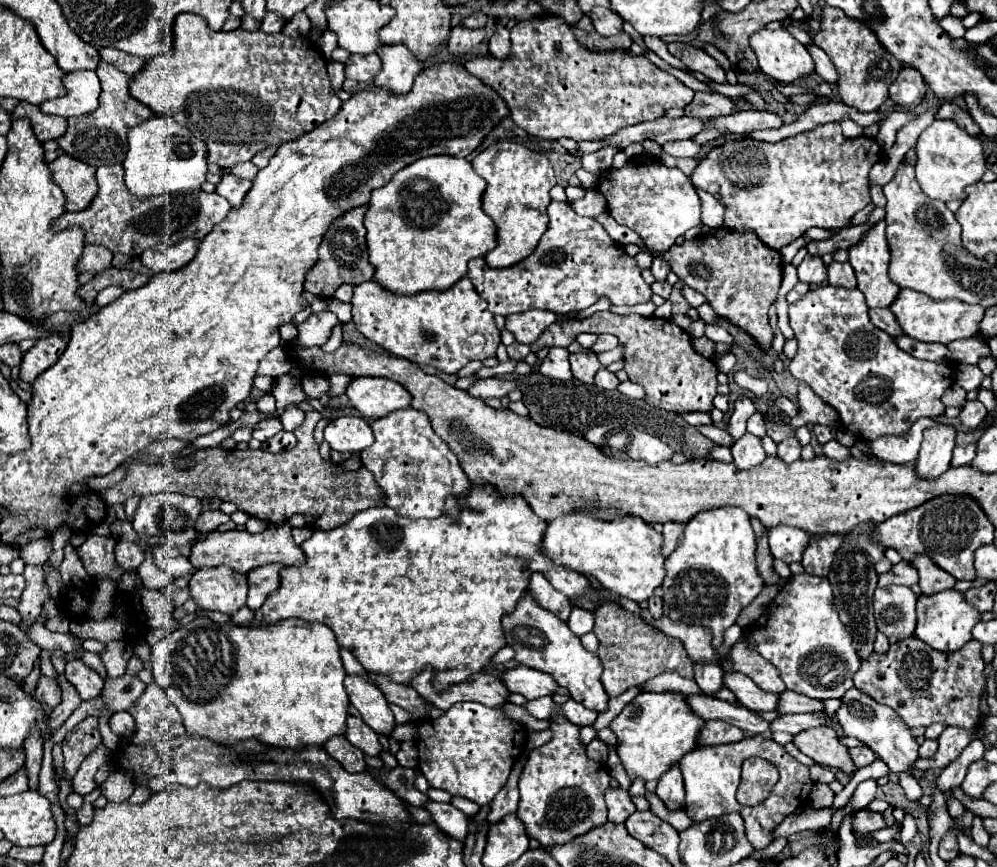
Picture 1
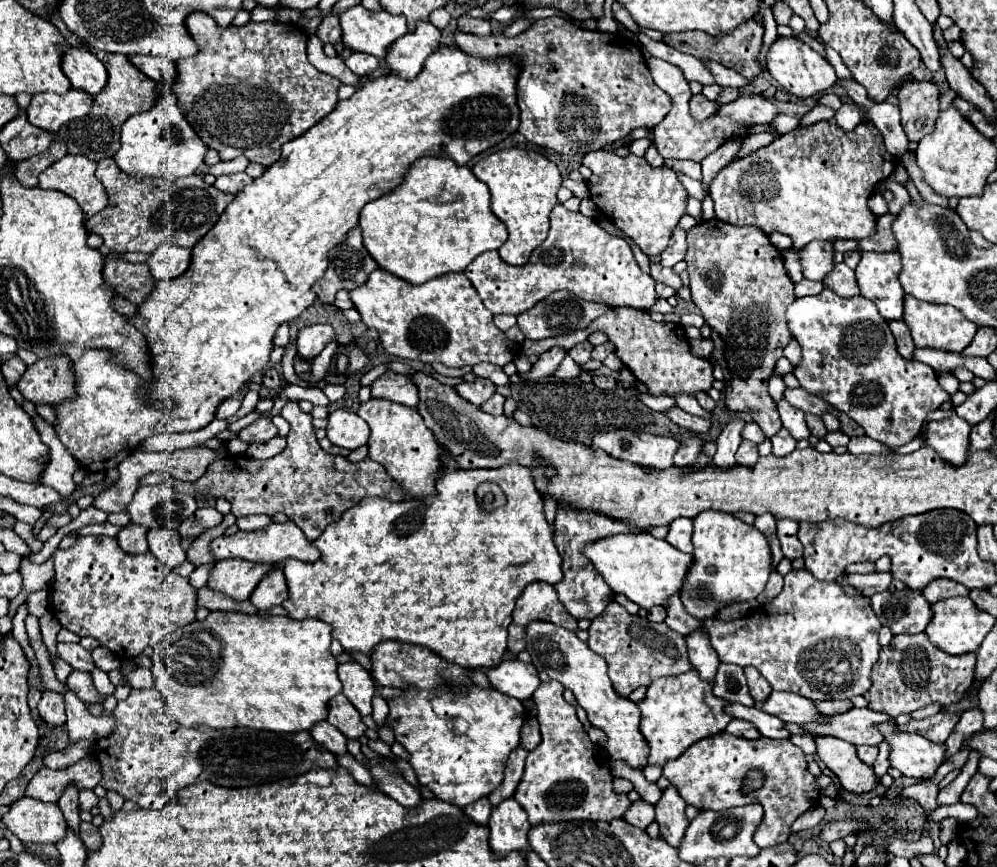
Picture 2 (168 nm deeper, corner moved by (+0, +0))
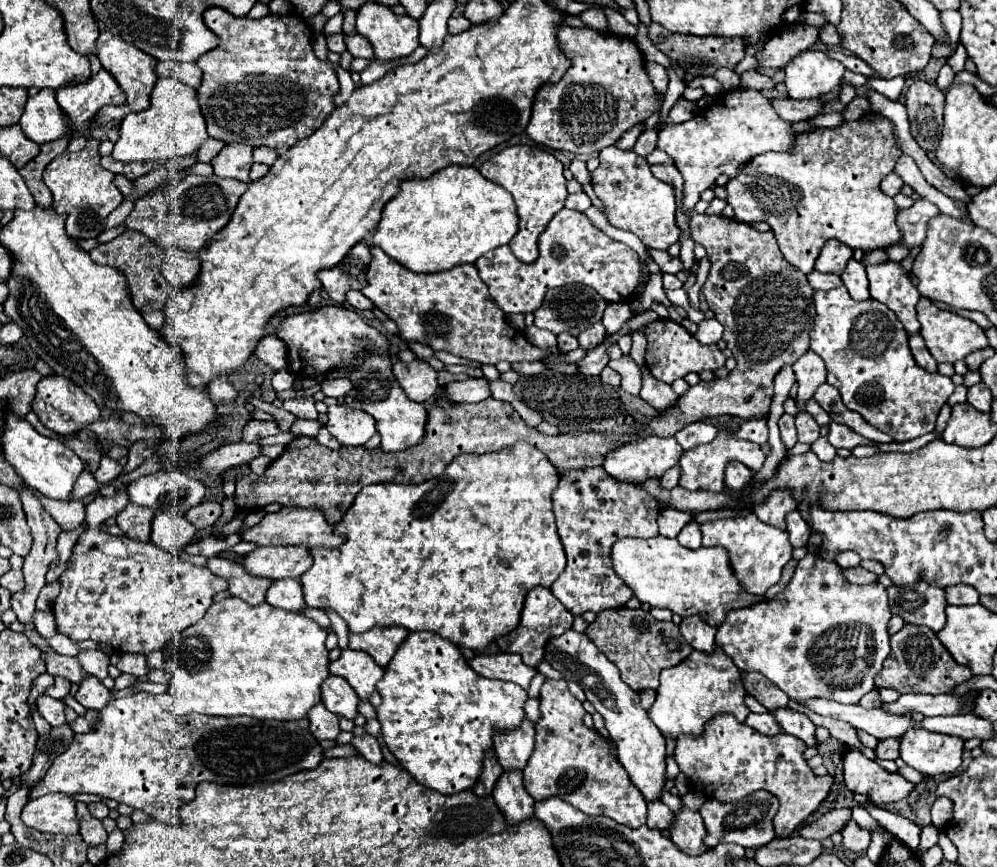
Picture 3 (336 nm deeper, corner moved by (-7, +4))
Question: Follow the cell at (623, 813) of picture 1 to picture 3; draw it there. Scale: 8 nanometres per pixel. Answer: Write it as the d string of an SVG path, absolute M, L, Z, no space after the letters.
M661 799L647 803L647 827L649 829L669 829L671 819L673 819L673 813Z

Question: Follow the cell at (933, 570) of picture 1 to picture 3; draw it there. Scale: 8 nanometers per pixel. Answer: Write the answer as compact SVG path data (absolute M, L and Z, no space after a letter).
M951 585L945 589L945 597L949 605L975 605L979 603L979 593L971 589L971 585Z

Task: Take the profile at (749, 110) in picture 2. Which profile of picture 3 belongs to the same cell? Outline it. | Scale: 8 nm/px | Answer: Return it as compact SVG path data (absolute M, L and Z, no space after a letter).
M785 97L785 99L769 99L771 107L775 109L775 113L779 113L779 117L783 121L805 121L805 119L811 119L815 115L821 113L821 101L807 101L807 99L791 99L791 97Z

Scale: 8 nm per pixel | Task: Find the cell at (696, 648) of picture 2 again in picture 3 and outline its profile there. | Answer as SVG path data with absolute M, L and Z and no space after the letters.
M685 617L681 621L681 635L693 649L701 653L713 653L715 633L717 633L717 627L707 625L707 621L699 617Z

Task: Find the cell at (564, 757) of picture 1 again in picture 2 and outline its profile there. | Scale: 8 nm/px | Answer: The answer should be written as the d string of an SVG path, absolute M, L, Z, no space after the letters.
M550 679L542 683L532 701L538 711L538 723L542 741L526 757L526 769L522 781L514 793L514 799L528 813L530 825L552 823L552 821L572 821L572 819L592 819L592 821L612 821L622 819L632 801L626 793L616 793L612 787L610 759L606 751L594 745L578 721L576 711L562 697L564 687Z

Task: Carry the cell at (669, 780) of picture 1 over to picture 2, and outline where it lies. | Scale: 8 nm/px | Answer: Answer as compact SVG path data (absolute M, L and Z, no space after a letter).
M670 785L662 793L662 799L656 803L656 823L660 827L660 837L676 849L680 847L680 841L684 837L684 829L688 829L690 825L684 815L684 809L686 803L674 785Z

